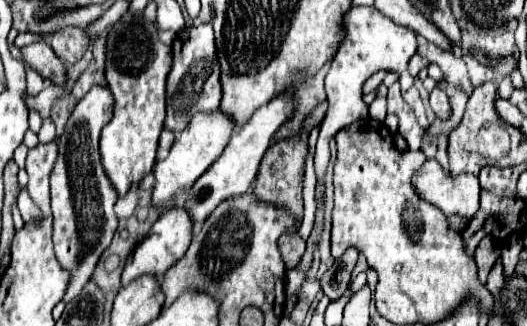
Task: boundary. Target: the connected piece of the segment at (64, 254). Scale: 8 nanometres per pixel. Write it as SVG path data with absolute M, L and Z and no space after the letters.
M106 86L92 88L72 110L62 136L58 138L58 158L50 176L50 192L52 192L52 212L54 212L54 252L68 272L72 272L72 282L66 290L64 302L68 304L72 298L80 294L84 284L90 280L102 252L110 246L112 236L116 232L118 220L114 214L114 202L118 198L112 184L108 184L108 176L104 176L104 168L100 164L100 130L112 120L114 100Z

